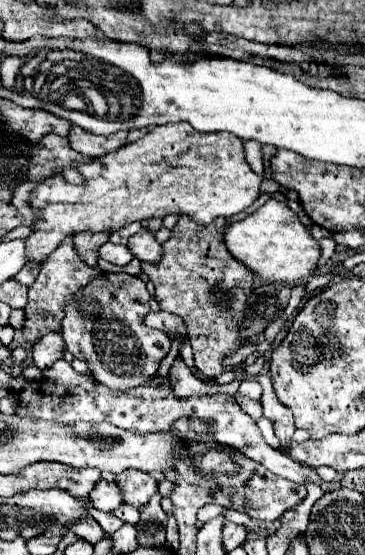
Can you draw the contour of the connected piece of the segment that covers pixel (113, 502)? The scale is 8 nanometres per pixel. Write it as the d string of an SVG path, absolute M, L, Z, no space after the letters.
M98 480L96 486L92 488L92 492L88 494L88 500L96 510L112 512L120 506L120 488L114 482Z

